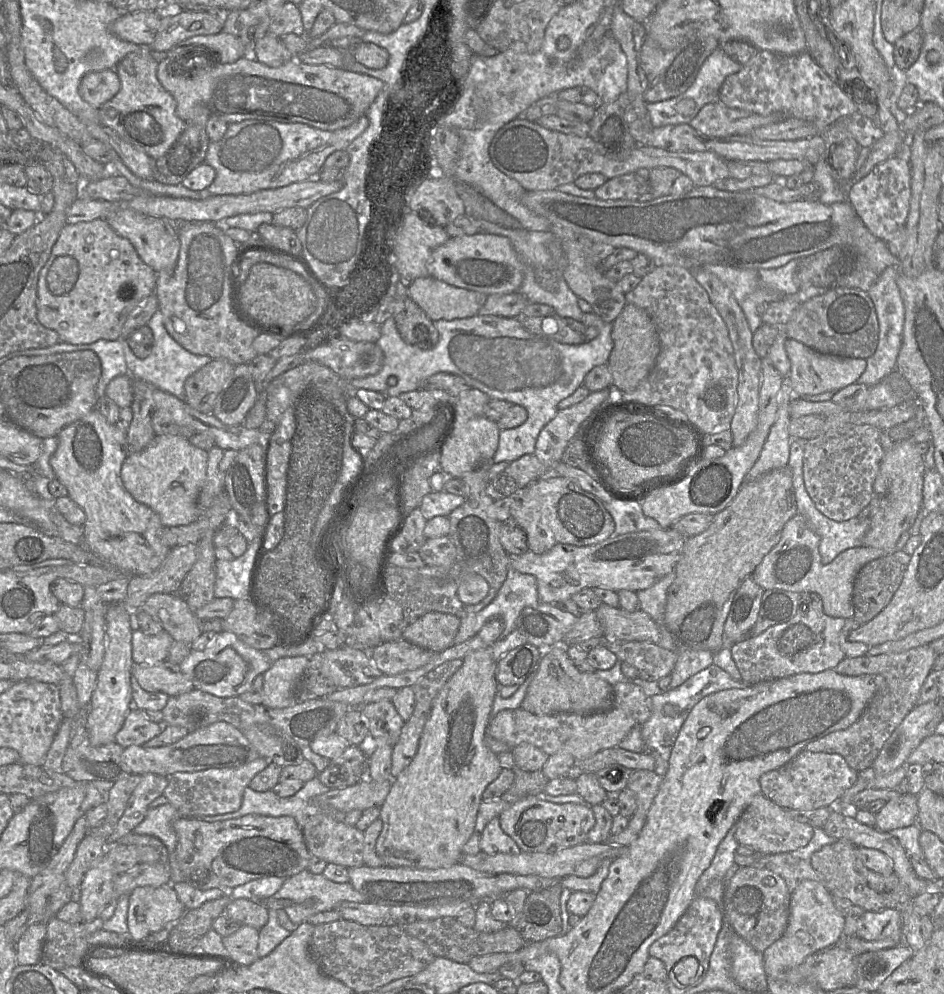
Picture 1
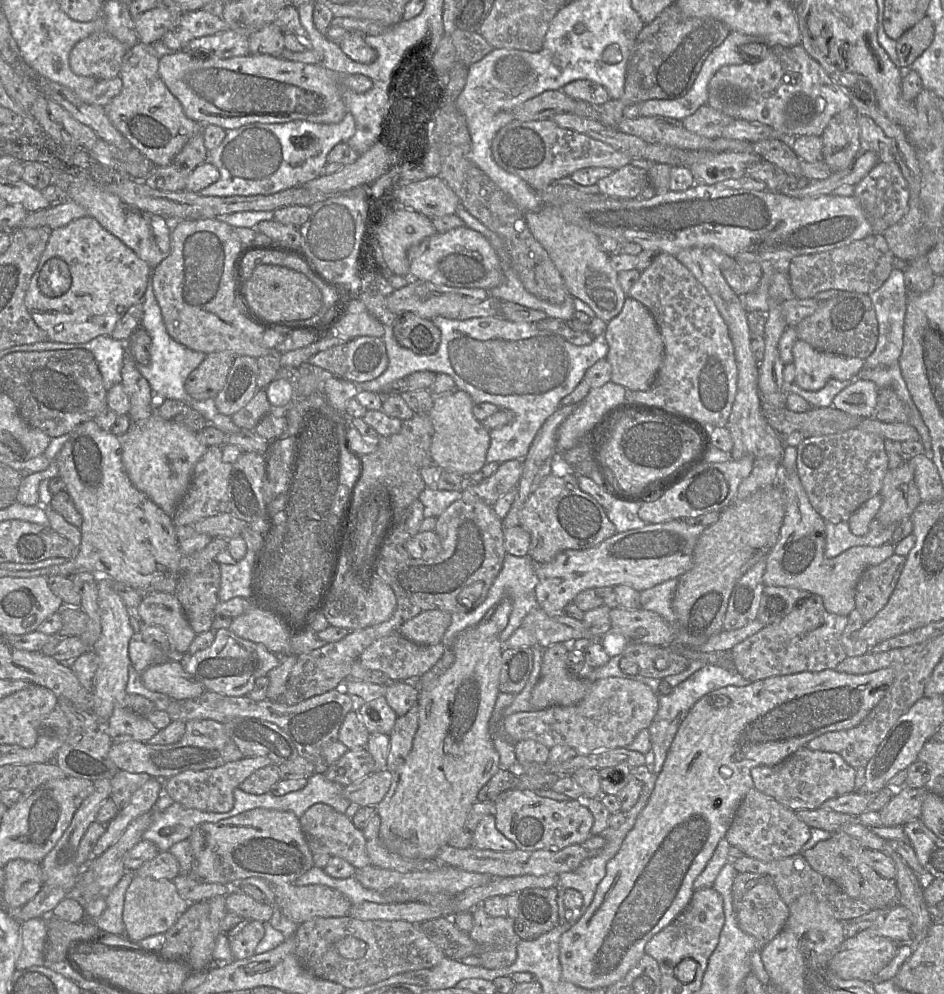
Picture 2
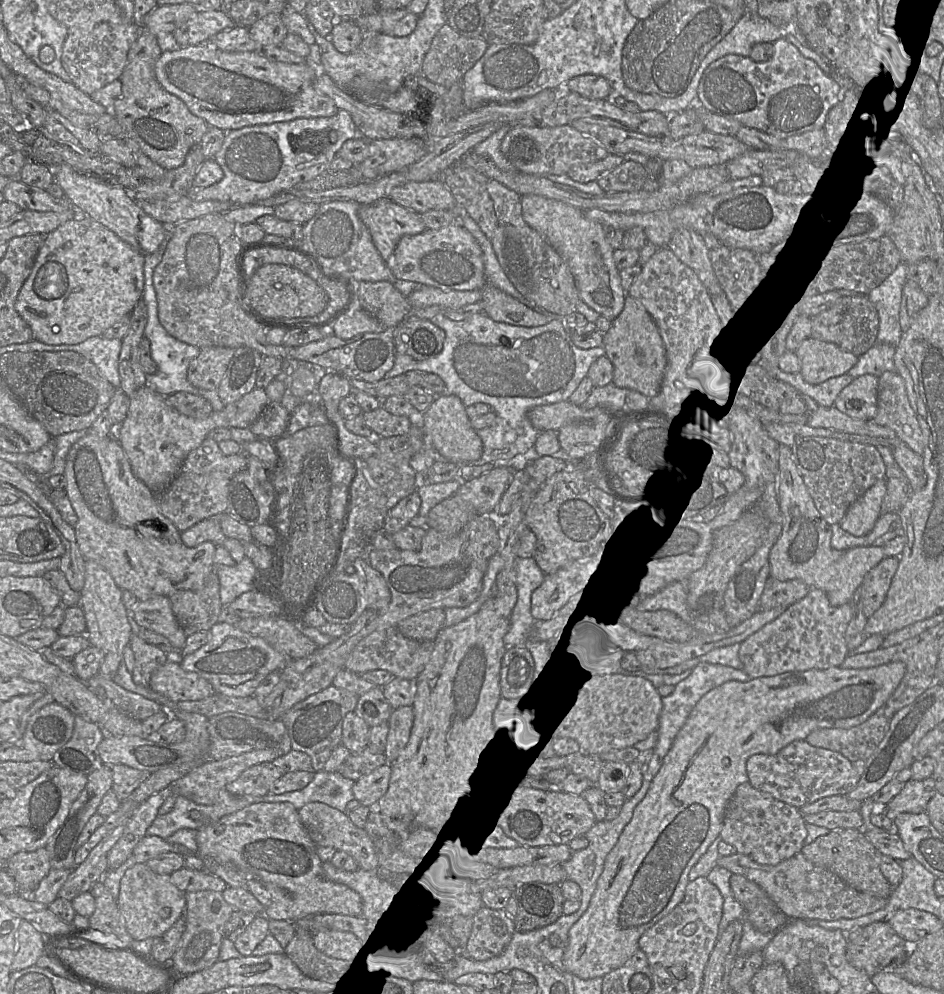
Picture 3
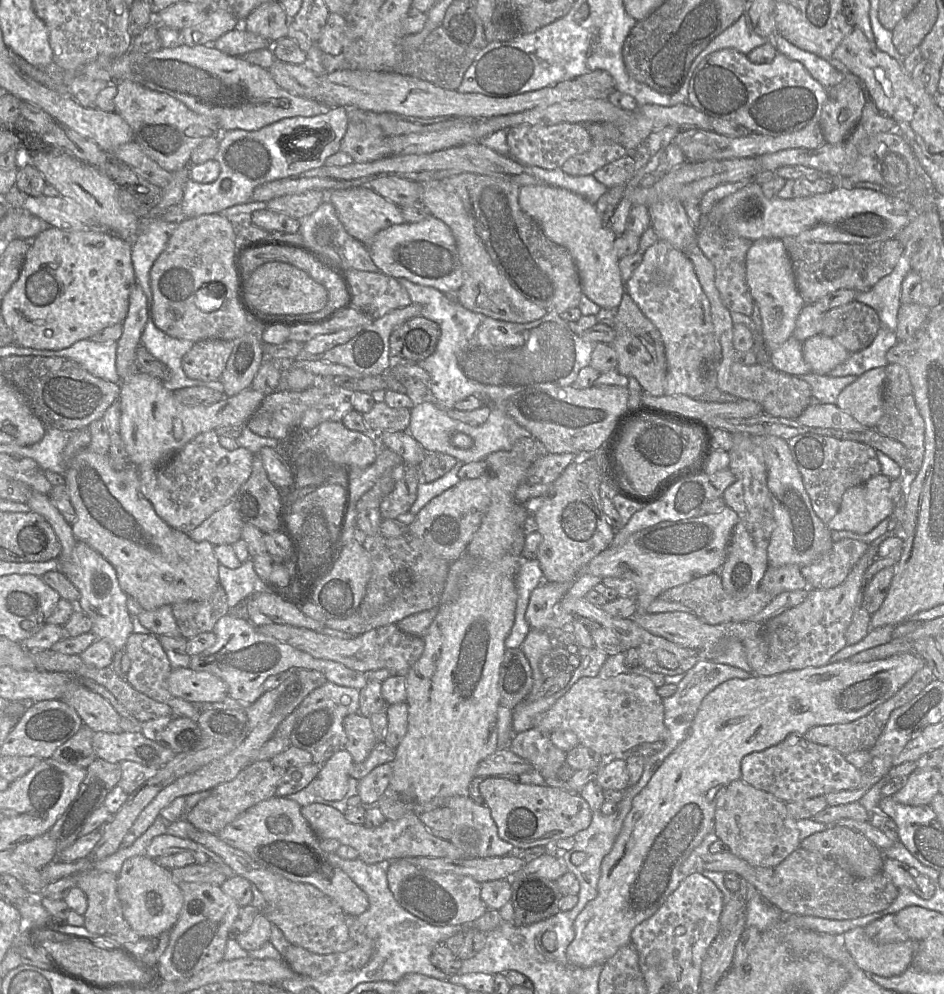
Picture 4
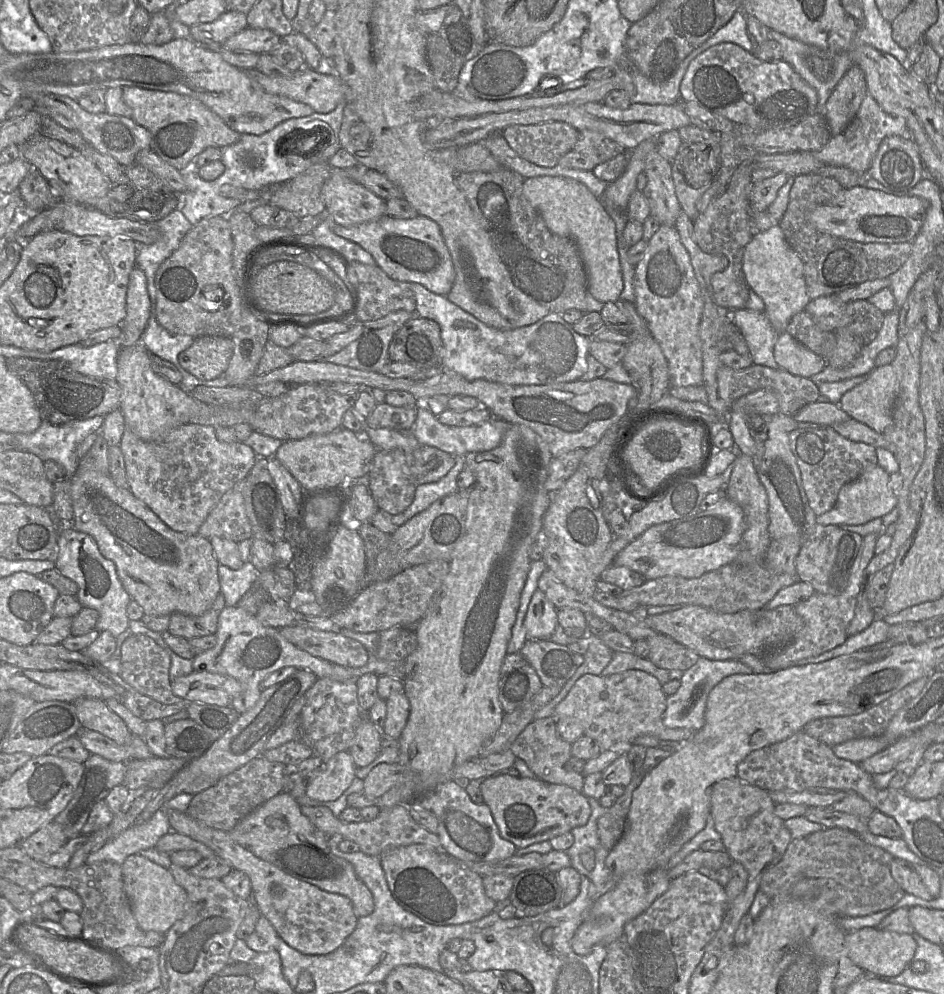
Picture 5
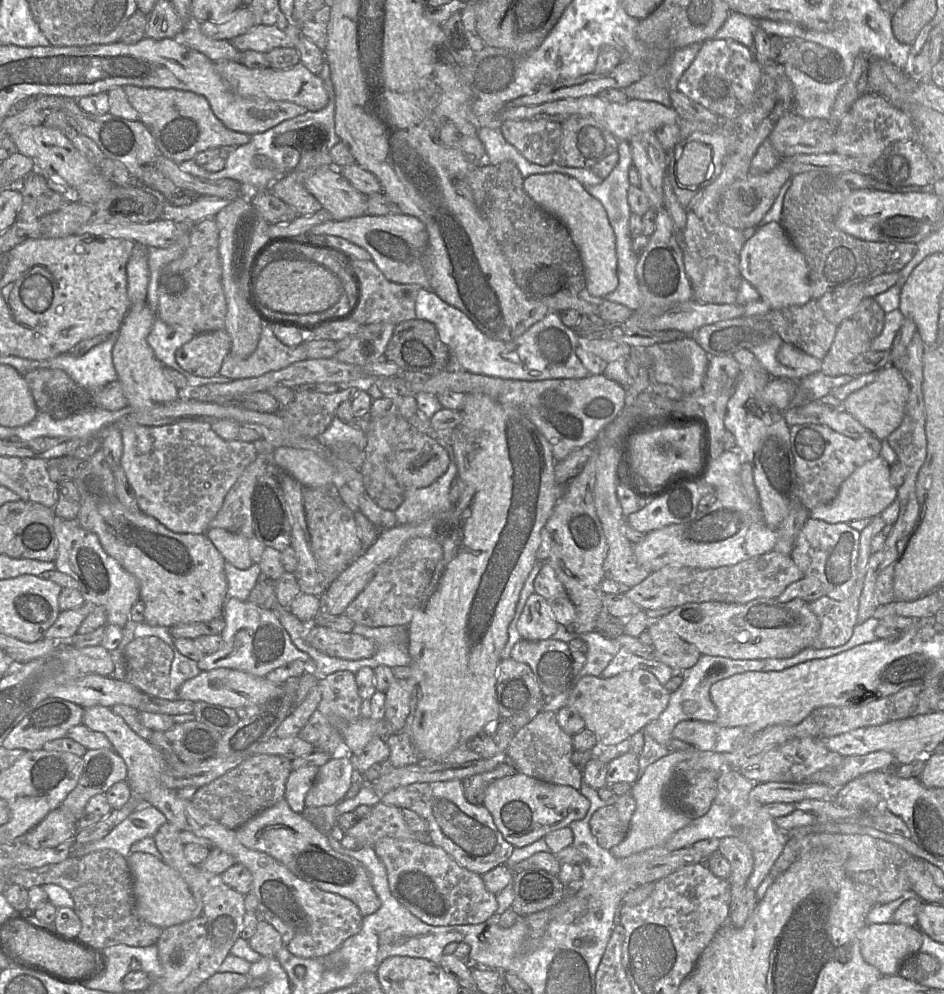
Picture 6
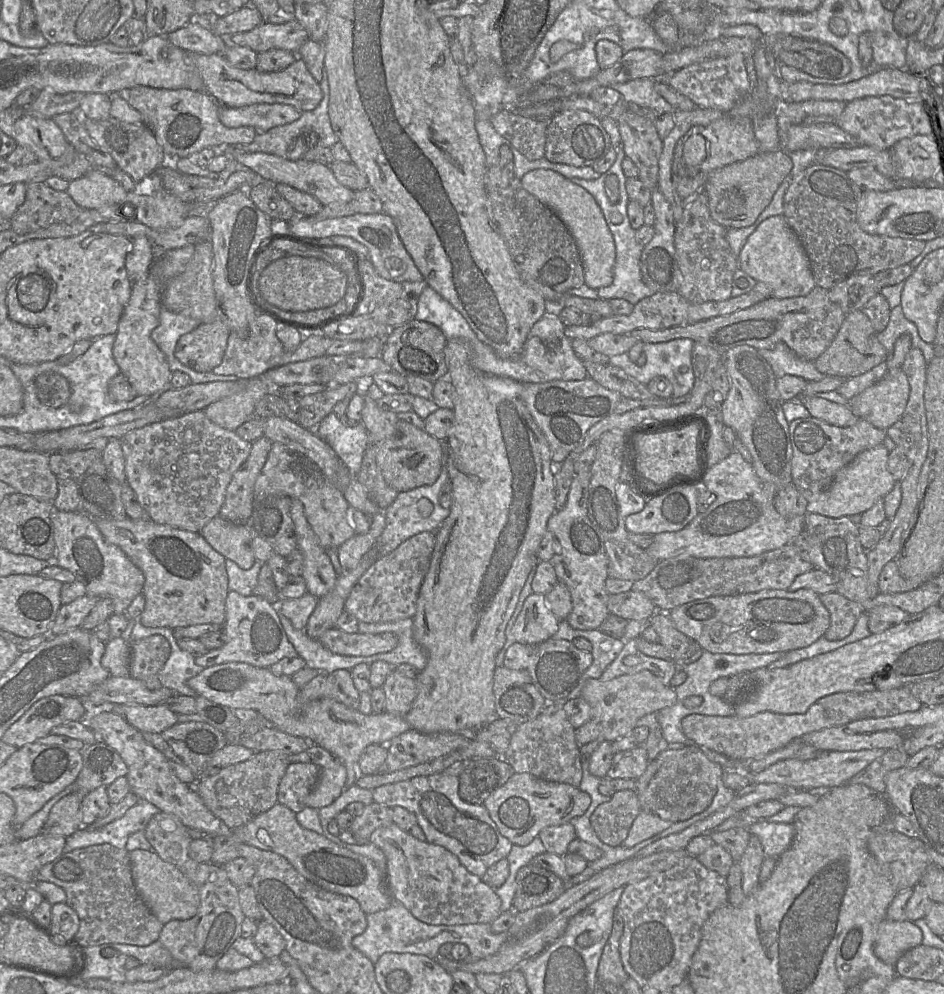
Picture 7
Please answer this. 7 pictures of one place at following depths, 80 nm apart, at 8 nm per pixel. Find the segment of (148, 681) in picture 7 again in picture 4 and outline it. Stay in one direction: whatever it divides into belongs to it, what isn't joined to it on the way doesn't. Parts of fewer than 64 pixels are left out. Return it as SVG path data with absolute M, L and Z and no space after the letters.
M132 633L125 644L125 653L130 658L130 668L128 673L125 674L125 679L134 689L157 702L167 704L173 711L173 717L198 720L200 711L197 705L177 698L169 692L168 678L172 666L155 634Z

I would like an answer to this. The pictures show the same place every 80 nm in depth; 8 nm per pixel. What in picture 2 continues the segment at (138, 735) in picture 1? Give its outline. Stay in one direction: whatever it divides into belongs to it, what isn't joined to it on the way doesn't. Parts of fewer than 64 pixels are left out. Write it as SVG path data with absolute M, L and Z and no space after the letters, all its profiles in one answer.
M118 706L113 711L105 729L113 742L149 741L159 730L141 715L124 706Z

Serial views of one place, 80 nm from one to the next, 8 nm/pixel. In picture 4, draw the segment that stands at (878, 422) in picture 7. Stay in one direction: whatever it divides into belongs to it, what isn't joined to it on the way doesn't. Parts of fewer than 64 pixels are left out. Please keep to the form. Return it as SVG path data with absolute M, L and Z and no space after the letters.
M886 367L873 368L842 390L836 405L866 428L876 428L883 415Z

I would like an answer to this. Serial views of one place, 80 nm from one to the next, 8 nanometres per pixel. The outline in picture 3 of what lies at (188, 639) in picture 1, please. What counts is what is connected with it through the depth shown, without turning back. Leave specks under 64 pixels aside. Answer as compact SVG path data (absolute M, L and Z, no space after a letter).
M169 596L140 601L131 613L140 627L165 636L177 650L184 648L187 636L173 614Z

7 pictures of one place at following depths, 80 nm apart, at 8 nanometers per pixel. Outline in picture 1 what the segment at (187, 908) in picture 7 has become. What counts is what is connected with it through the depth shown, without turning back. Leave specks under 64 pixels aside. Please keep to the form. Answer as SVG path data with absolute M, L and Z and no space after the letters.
M172 884L137 887L128 900L129 939L143 941L149 934L176 923L185 912Z

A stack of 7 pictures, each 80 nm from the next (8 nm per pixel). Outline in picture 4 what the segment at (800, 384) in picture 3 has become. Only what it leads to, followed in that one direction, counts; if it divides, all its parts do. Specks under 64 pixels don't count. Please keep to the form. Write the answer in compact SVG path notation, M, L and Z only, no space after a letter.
M809 373L797 376L811 386L812 396L822 404L836 404L839 394L844 388L858 379L855 375L831 377Z

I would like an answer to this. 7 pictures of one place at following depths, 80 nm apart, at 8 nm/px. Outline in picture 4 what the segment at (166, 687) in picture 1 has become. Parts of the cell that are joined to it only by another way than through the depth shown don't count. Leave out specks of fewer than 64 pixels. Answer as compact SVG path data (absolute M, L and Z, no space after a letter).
M182 667L171 670L168 690L194 705L220 702L228 696L227 684L216 675Z

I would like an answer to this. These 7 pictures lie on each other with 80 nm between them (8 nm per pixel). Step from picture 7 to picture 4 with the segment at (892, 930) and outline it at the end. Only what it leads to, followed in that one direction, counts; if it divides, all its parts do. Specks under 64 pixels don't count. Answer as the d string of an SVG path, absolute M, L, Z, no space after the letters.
M863 927L838 936L857 966L868 975L892 977L902 974L911 965L917 949L910 939L887 944L875 943L867 937Z

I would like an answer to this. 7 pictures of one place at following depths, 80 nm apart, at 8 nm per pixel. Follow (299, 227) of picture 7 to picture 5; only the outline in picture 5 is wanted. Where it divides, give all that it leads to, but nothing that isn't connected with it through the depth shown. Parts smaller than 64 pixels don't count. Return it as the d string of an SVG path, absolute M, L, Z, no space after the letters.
M385 215L353 226L335 223L333 231L369 252L376 264L389 277L402 282L419 283L429 291L443 296L447 296L451 291L455 280L455 269L441 229L432 219L422 215L411 219Z

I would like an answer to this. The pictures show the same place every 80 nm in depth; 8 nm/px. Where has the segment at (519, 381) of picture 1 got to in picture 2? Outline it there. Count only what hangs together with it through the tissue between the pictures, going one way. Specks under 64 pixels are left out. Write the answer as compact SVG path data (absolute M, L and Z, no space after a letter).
M437 316L432 319L432 322L441 331L439 348L432 355L419 355L401 346L394 335L393 326L384 326L385 332L382 338L386 346L389 365L378 378L356 384L359 391L381 393L383 387L414 372L444 373L453 378L458 390L463 390L470 395L474 404L489 402L500 409L511 410L514 413L511 423L489 430L490 445L486 454L486 463L503 463L508 460L525 458L537 432L547 418L560 407L562 399L580 383L587 369L597 361L606 358L609 349L603 334L595 337L588 345L577 346L551 331L538 329L535 324L512 322L499 316L466 320Z

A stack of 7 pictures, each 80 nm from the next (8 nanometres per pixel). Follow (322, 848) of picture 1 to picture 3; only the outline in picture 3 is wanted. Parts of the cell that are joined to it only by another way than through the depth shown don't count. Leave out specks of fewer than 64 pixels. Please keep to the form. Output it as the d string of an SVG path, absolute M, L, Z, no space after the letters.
M310 802L298 810L300 819L310 838L318 846L332 847L351 855L358 868L363 870L377 869L378 860L374 843L364 828L355 826L347 814L321 802Z

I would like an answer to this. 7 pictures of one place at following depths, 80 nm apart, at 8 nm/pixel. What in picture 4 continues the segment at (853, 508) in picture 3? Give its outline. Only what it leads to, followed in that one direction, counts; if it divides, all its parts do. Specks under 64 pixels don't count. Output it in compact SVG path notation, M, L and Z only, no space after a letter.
M878 474L862 484L848 488L837 514L826 524L832 530L867 534L892 515L895 502L890 497L891 479Z

